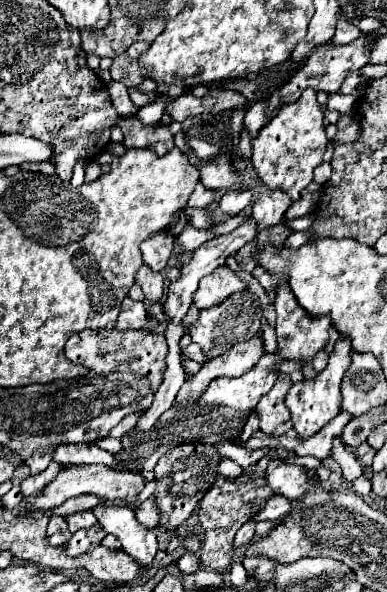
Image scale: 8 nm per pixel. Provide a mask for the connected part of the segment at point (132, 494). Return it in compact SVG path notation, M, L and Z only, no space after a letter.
M88 465L88 467L68 467L66 471L62 471L40 495L34 495L32 499L26 497L22 501L32 505L34 511L50 511L54 507L58 507L60 503L64 503L66 499L70 497L76 497L76 495L82 495L82 493L92 493L92 495L98 495L98 497L104 497L108 501L112 499L124 499L128 505L138 505L138 493L144 489L144 479L142 475L136 475L136 473L128 473L128 471L120 471L120 469L112 469L112 467L106 467L106 465Z

